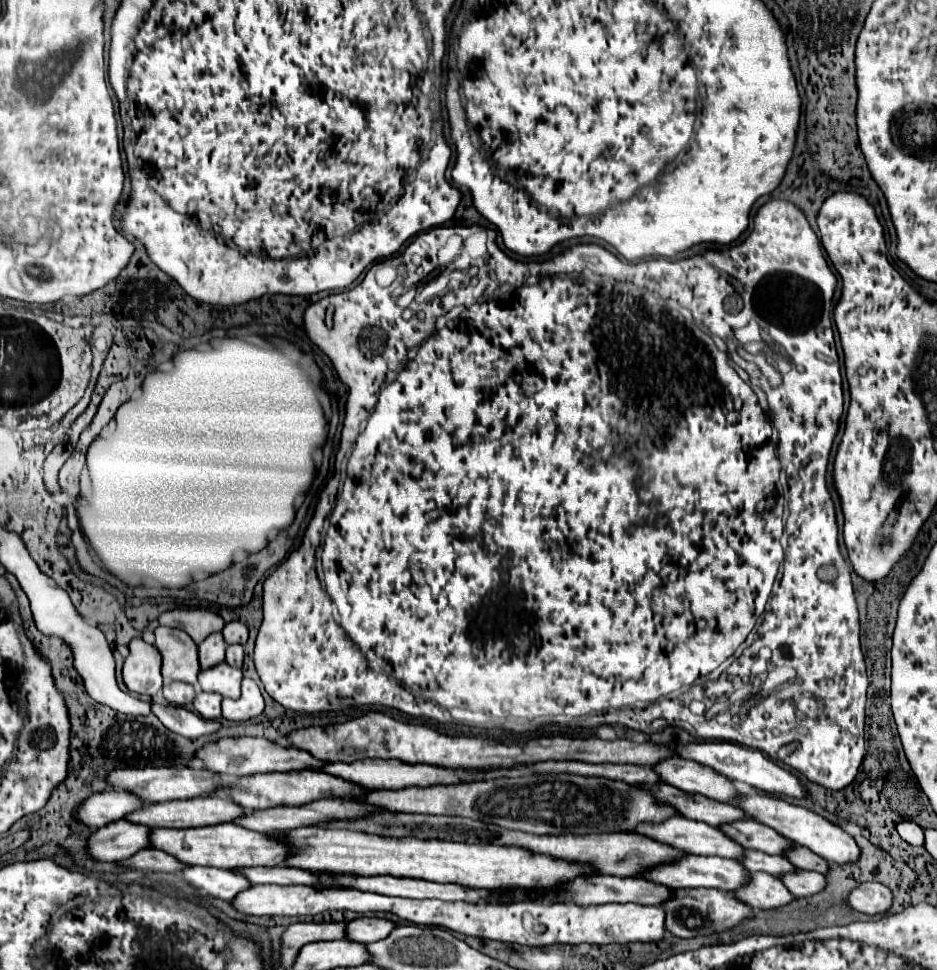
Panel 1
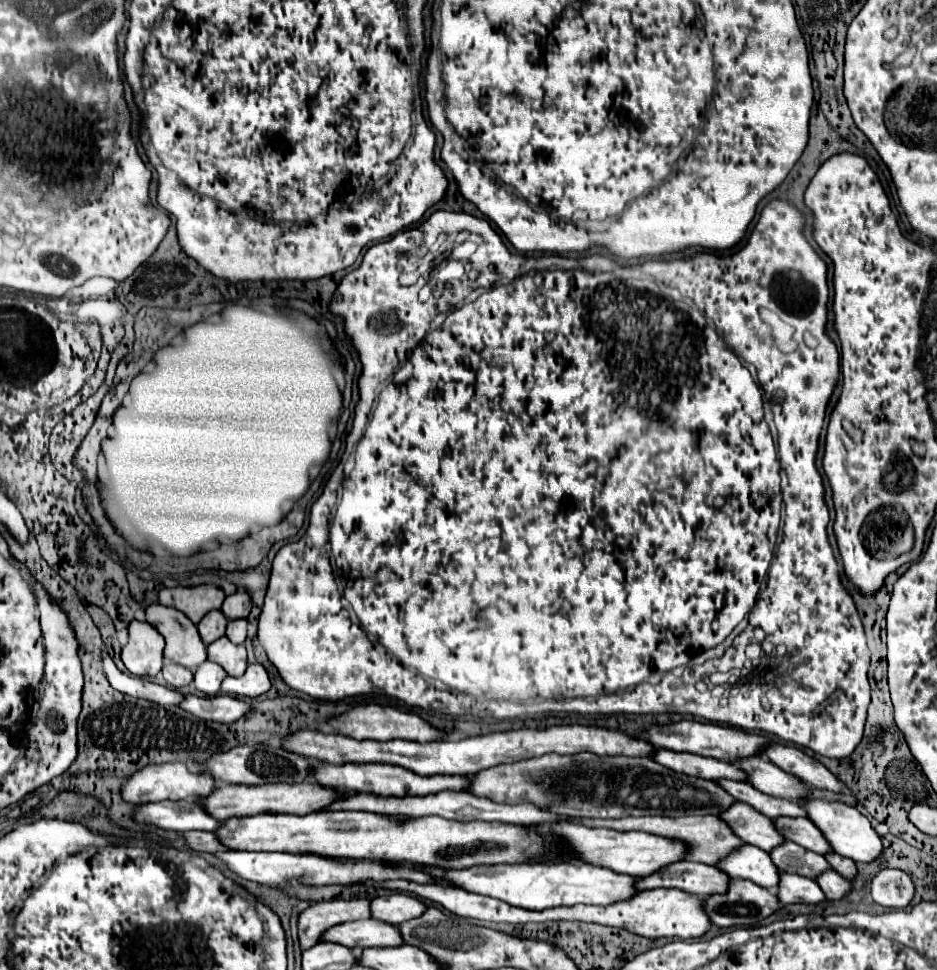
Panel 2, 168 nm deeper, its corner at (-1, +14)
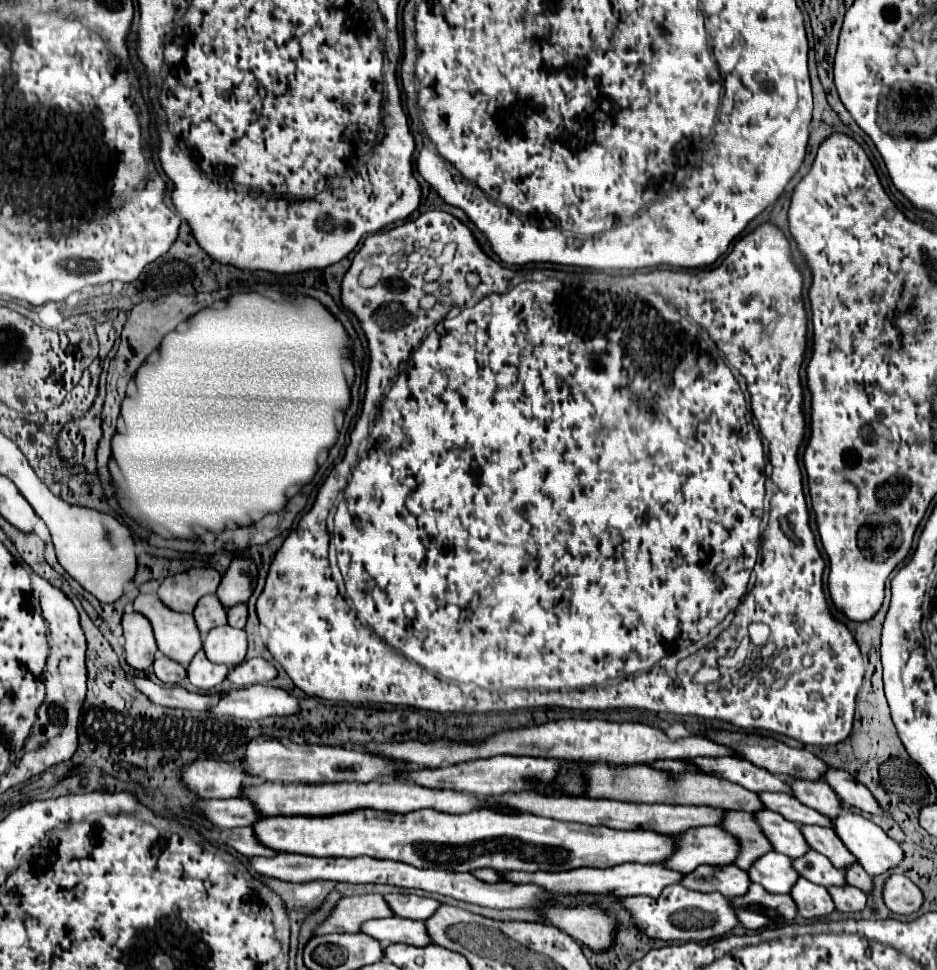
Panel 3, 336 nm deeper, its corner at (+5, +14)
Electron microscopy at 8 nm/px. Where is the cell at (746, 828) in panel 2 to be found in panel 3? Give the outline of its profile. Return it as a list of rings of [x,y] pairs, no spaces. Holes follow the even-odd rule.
[[[764,809],[764,813],[760,813],[760,825],[764,825],[764,833],[772,837],[772,845],[776,845],[778,853],[796,859],[810,851],[810,845],[806,843],[800,825],[784,819],[780,813]]]

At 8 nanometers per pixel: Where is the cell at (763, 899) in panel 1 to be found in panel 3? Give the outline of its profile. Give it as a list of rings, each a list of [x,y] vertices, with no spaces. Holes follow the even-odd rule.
[[[802,879],[794,885],[790,893],[798,905],[798,913],[804,919],[820,919],[824,915],[830,915],[836,907],[826,887],[820,887],[808,879]]]

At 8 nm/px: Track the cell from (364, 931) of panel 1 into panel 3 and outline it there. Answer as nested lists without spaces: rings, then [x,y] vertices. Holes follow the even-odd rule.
[[[388,895],[388,905],[392,905],[392,911],[404,919],[426,921],[438,911],[442,903],[436,899],[418,897],[418,895]]]

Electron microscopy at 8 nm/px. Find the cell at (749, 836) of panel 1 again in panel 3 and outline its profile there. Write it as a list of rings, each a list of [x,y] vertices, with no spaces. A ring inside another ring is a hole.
[[[804,825],[804,837],[808,837],[808,843],[812,845],[814,851],[826,855],[836,869],[846,871],[850,865],[856,863],[856,857],[846,849],[846,845],[840,841],[834,829],[824,829],[824,827],[812,827]]]

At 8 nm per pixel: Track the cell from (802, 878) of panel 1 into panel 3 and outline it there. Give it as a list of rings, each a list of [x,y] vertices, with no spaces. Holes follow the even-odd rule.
[[[844,885],[844,889],[832,887],[828,889],[828,893],[832,895],[836,909],[842,913],[858,913],[866,907],[866,895],[852,885]]]

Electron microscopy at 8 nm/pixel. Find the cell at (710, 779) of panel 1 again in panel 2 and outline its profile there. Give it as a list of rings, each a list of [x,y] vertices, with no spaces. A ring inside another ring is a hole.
[[[764,757],[736,759],[734,765],[746,773],[746,783],[754,785],[754,789],[760,789],[766,795],[800,801],[808,793],[808,785],[802,785],[802,781],[796,781],[796,777],[784,773],[770,761],[764,761]]]

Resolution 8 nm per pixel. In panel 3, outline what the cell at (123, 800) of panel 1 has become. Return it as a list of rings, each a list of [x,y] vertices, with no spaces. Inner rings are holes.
[[[194,761],[184,769],[182,781],[204,799],[230,799],[240,797],[242,789],[254,777],[242,765],[226,761]]]

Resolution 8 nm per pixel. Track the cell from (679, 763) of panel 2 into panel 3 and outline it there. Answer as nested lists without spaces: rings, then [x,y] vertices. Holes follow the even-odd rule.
[[[696,757],[694,761],[700,761],[700,769],[702,769],[702,765],[712,765],[712,769],[720,769],[720,773],[724,773],[726,781],[744,785],[746,789],[752,789],[756,793],[780,791],[780,793],[792,795],[792,789],[786,781],[782,781],[780,777],[772,775],[770,771],[750,763],[748,759],[716,757],[716,761],[712,761],[712,759],[706,759],[706,757]]]

